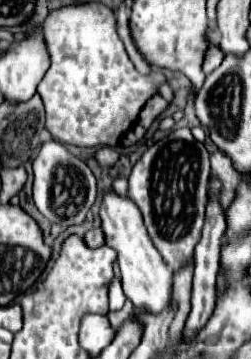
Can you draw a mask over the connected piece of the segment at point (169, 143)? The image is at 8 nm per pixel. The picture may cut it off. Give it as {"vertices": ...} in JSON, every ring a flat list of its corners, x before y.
{"vertices":[[177,128,155,142,129,176,129,198,143,214,145,228,167,266,175,272,189,266,193,250,203,232,209,182,209,152,197,142,189,128]]}

